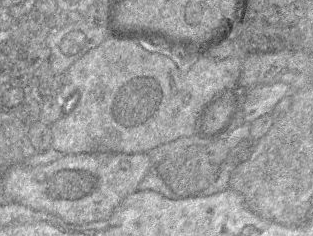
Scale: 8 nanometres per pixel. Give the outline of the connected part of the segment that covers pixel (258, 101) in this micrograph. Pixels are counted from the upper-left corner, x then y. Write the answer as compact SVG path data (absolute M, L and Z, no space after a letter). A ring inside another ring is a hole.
M286 83L262 84L245 91L244 122L251 124L257 118L270 114L276 104L293 91Z

